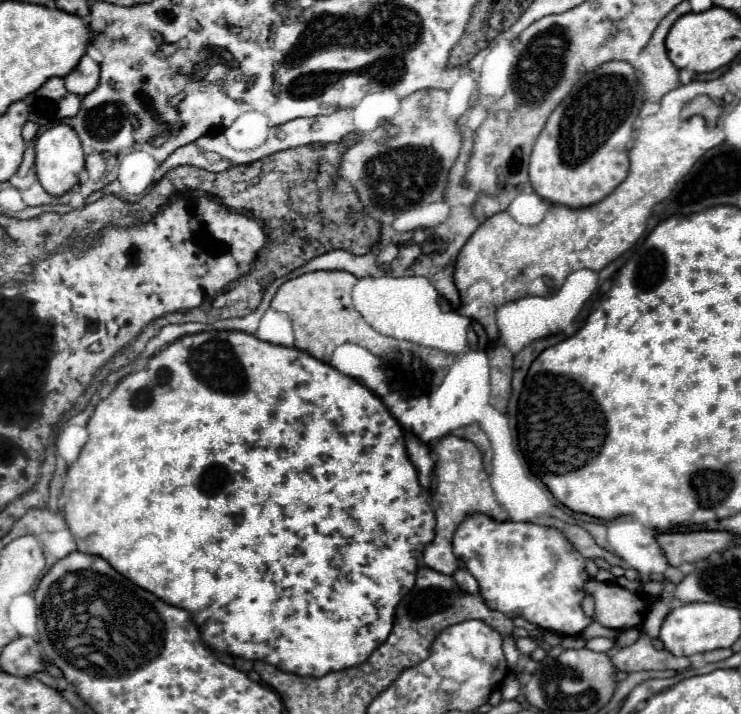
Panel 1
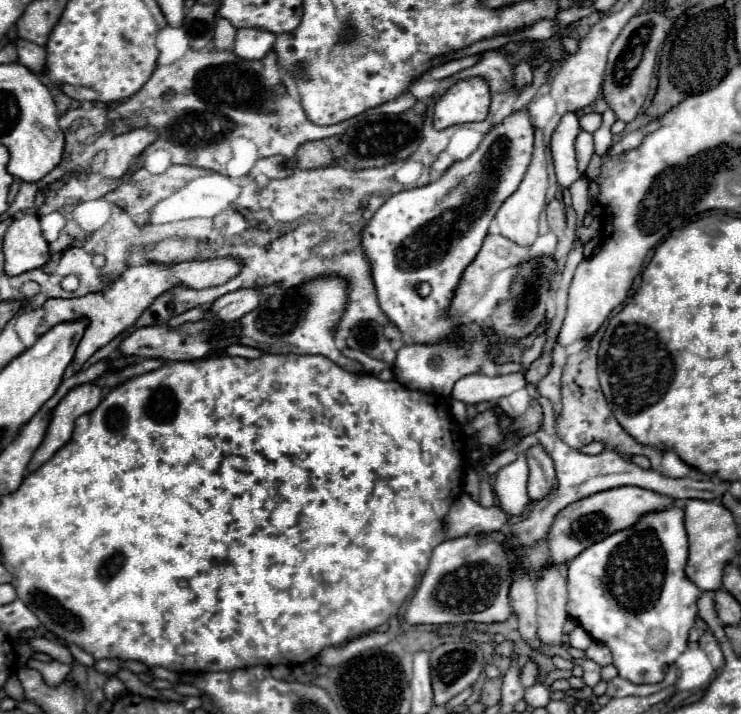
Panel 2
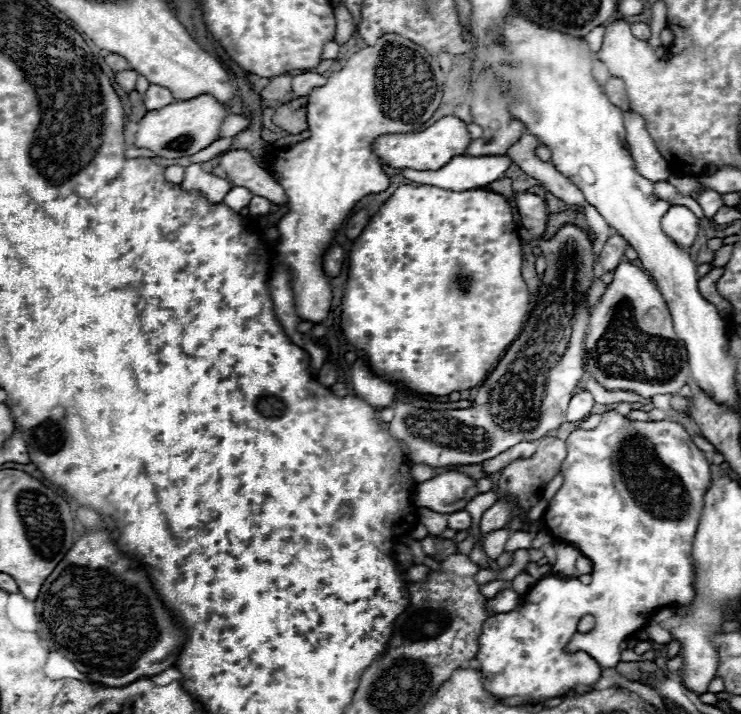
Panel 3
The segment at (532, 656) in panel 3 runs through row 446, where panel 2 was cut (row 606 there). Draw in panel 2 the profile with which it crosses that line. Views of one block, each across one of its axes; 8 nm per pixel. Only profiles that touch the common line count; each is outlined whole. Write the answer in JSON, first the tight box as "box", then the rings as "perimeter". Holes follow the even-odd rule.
{"box":[568,506,700,684],"perimeter":[[[672,506],[660,514],[646,514],[644,518],[640,518],[640,522],[632,530],[620,530],[620,532],[608,536],[606,540],[588,546],[586,550],[582,550],[576,558],[572,558],[568,562],[568,614],[570,614],[570,618],[574,618],[592,636],[592,640],[598,640],[610,648],[612,658],[614,658],[612,664],[616,666],[618,676],[624,680],[630,680],[632,684],[662,682],[664,680],[664,666],[672,664],[688,648],[688,632],[694,626],[694,620],[698,616],[696,600],[700,598],[700,590],[684,574],[686,558],[688,558],[688,538],[686,538],[686,530],[684,530],[684,510],[678,506]]]}

